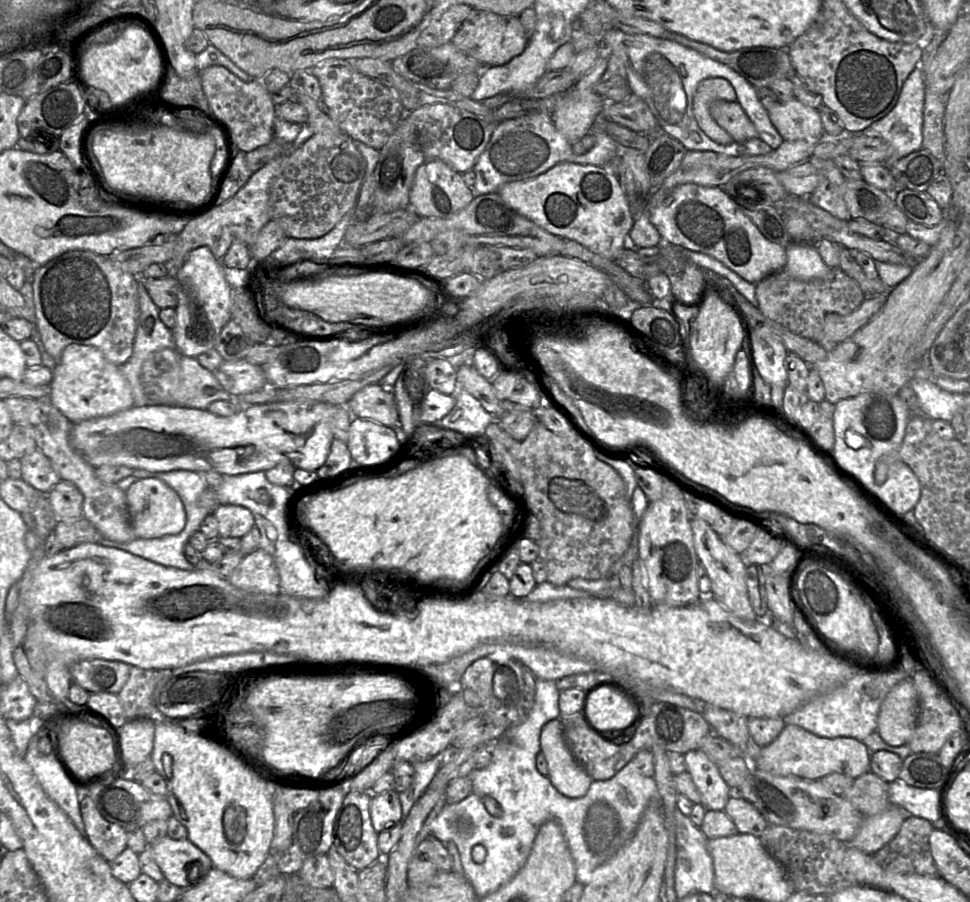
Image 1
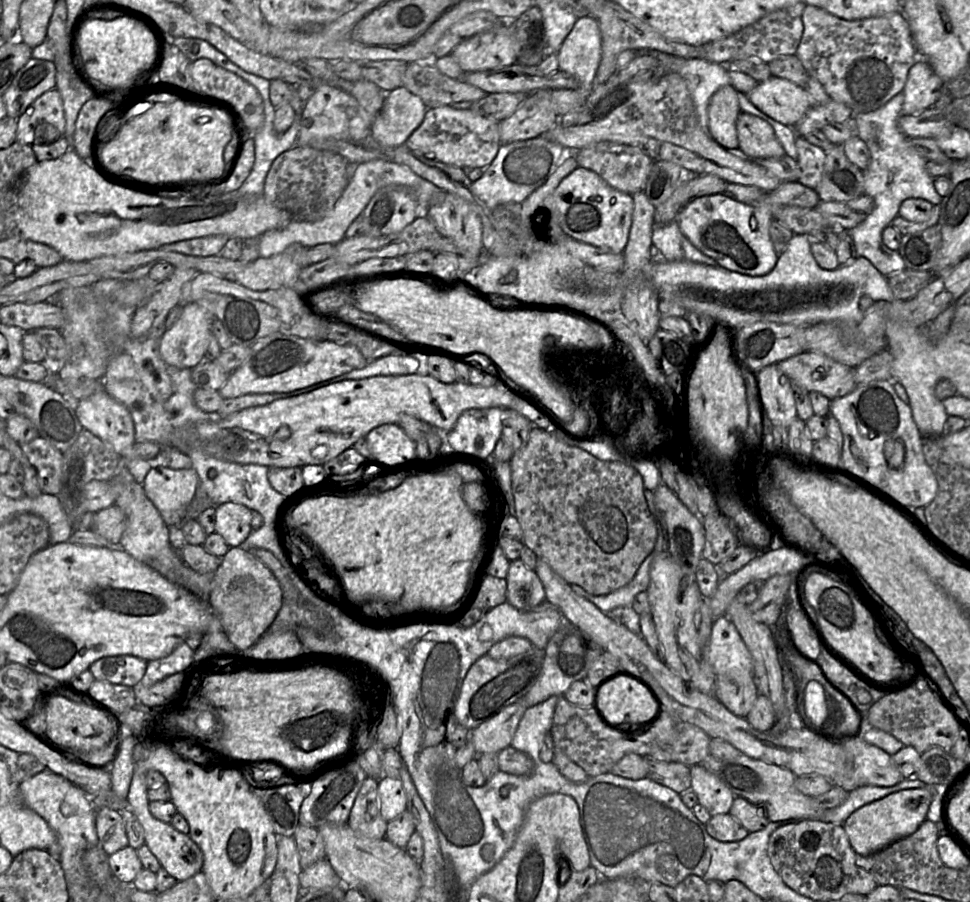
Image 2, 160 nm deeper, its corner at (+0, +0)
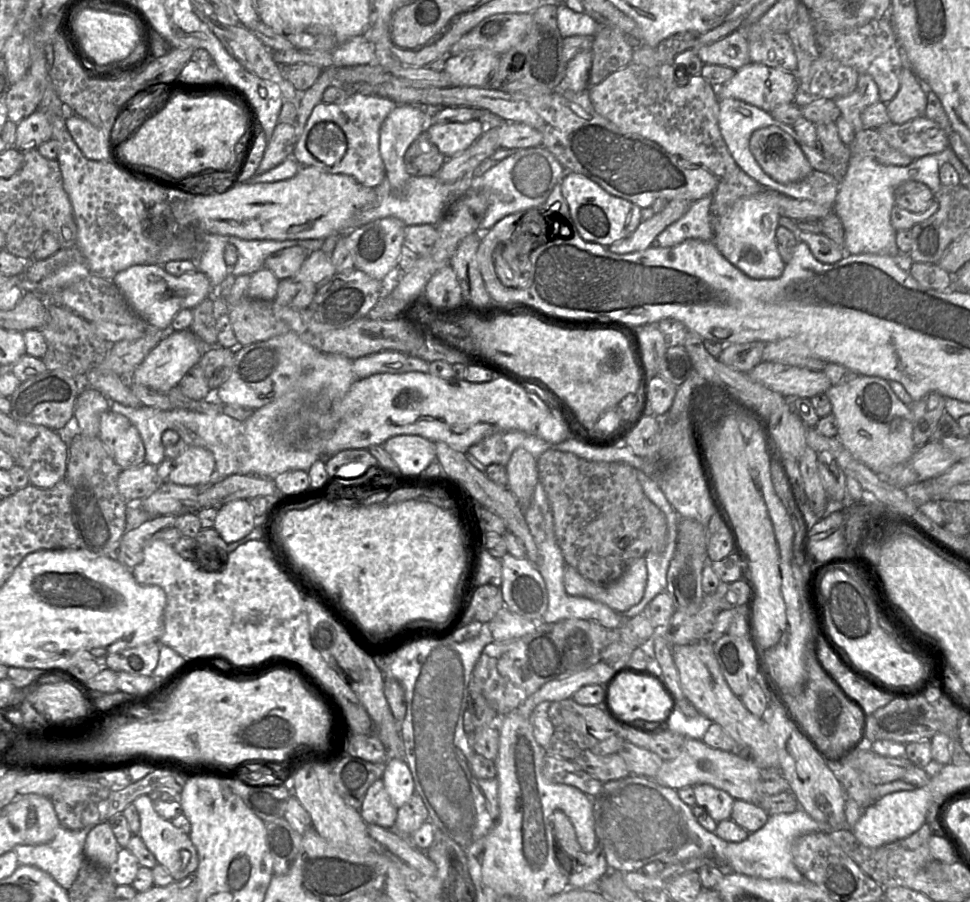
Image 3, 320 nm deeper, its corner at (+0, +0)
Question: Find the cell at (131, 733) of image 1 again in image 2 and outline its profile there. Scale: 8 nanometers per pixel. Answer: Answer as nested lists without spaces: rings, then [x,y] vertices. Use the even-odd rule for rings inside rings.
[[[144,760],[134,763],[134,771],[127,795],[127,806],[133,811],[144,831],[144,842],[158,859],[161,867],[177,881],[184,881],[202,871],[203,853],[198,845],[189,837],[176,830],[170,823],[155,818],[149,810]]]

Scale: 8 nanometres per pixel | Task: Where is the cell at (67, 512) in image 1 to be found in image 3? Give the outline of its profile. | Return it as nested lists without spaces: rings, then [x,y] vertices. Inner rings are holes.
[[[146,462],[138,467],[121,470],[117,481],[117,488],[127,503],[135,503],[155,492],[163,484],[164,481],[157,473],[157,466]]]

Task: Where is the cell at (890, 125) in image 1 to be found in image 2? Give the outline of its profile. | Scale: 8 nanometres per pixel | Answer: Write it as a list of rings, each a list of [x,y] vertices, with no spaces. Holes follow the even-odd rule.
[[[901,91],[881,108],[853,117],[857,123],[858,136],[867,145],[871,155],[870,163],[863,172],[864,195],[873,199],[874,209],[862,223],[851,230],[851,235],[857,255],[868,258],[884,276],[905,268],[900,253],[889,248],[882,239],[884,229],[899,214],[901,203],[908,198],[920,197],[937,206],[943,199],[934,187],[934,178],[926,169],[928,160],[910,147],[908,137],[899,128],[898,120],[903,115],[903,102],[904,94]]]

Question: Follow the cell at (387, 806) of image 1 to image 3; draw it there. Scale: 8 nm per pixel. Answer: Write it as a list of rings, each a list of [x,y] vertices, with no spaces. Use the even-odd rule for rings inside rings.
[[[389,758],[382,780],[391,803],[397,809],[404,806],[415,794],[414,779],[404,759]]]

